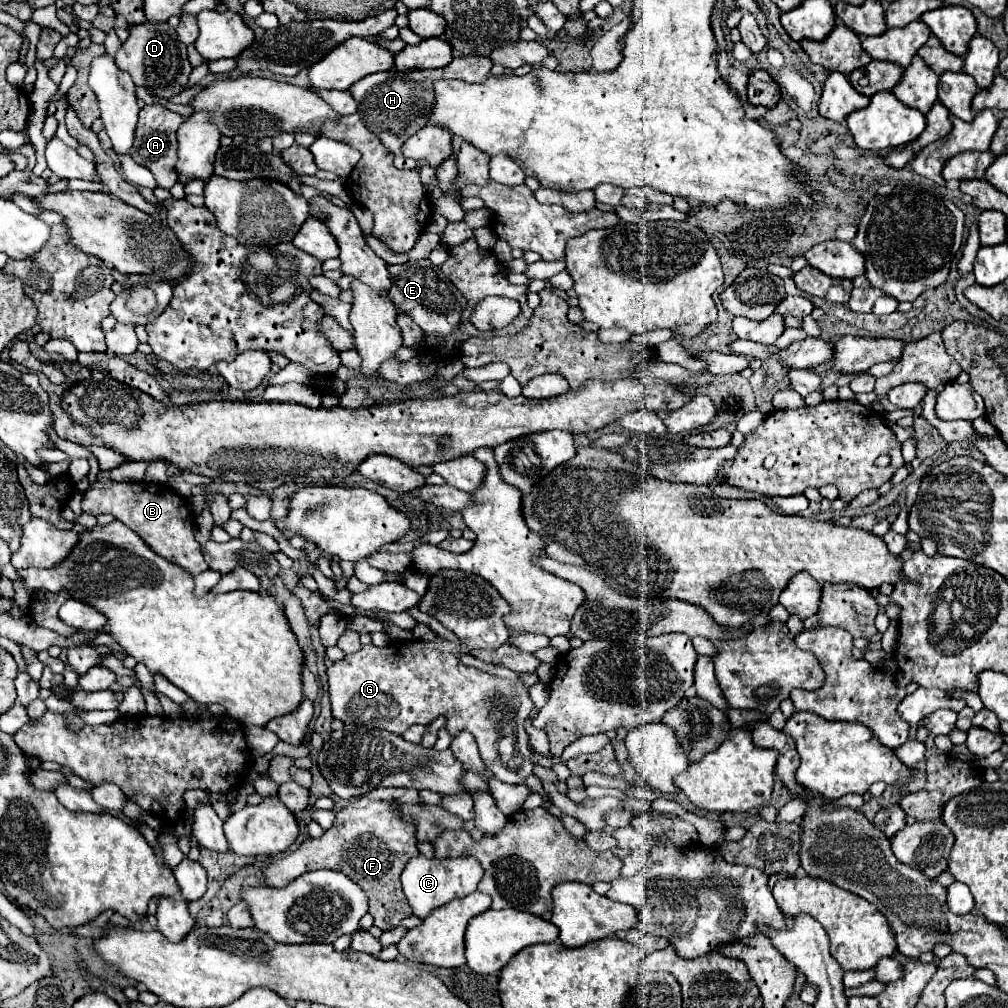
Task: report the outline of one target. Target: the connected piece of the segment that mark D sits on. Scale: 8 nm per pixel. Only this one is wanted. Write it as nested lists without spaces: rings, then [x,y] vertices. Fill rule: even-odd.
[[[160,21],[156,25],[152,23],[140,23],[128,27],[128,39],[120,45],[114,59],[120,69],[132,75],[136,85],[146,87],[150,95],[170,99],[172,95],[182,91],[182,85],[188,83],[188,75],[192,71],[190,61],[186,57],[186,45],[178,41],[176,29],[172,29],[168,23]]]

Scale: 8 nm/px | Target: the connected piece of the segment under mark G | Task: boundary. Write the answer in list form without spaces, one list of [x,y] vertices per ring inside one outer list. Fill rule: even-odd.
[[[436,637],[434,641],[398,641],[380,649],[376,645],[362,647],[358,653],[346,655],[342,661],[336,661],[328,669],[328,685],[330,685],[330,703],[332,715],[344,723],[364,725],[372,729],[384,729],[396,735],[402,735],[410,725],[430,725],[436,717],[446,717],[446,731],[456,737],[460,729],[468,729],[478,743],[480,755],[486,767],[500,781],[526,781],[532,775],[528,735],[524,731],[524,723],[534,709],[528,687],[516,679],[502,679],[474,667],[468,667],[460,661],[462,649],[444,639]]]

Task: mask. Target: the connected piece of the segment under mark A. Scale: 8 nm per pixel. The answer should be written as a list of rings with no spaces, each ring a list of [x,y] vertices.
[[[146,105],[140,109],[140,117],[138,117],[138,125],[136,125],[136,135],[134,135],[134,145],[132,145],[132,159],[138,165],[144,165],[152,171],[158,187],[162,189],[170,189],[176,181],[178,175],[174,171],[176,165],[176,155],[178,155],[178,141],[176,141],[176,131],[178,127],[184,123],[184,117],[180,117],[178,113],[166,109],[164,105]]]

